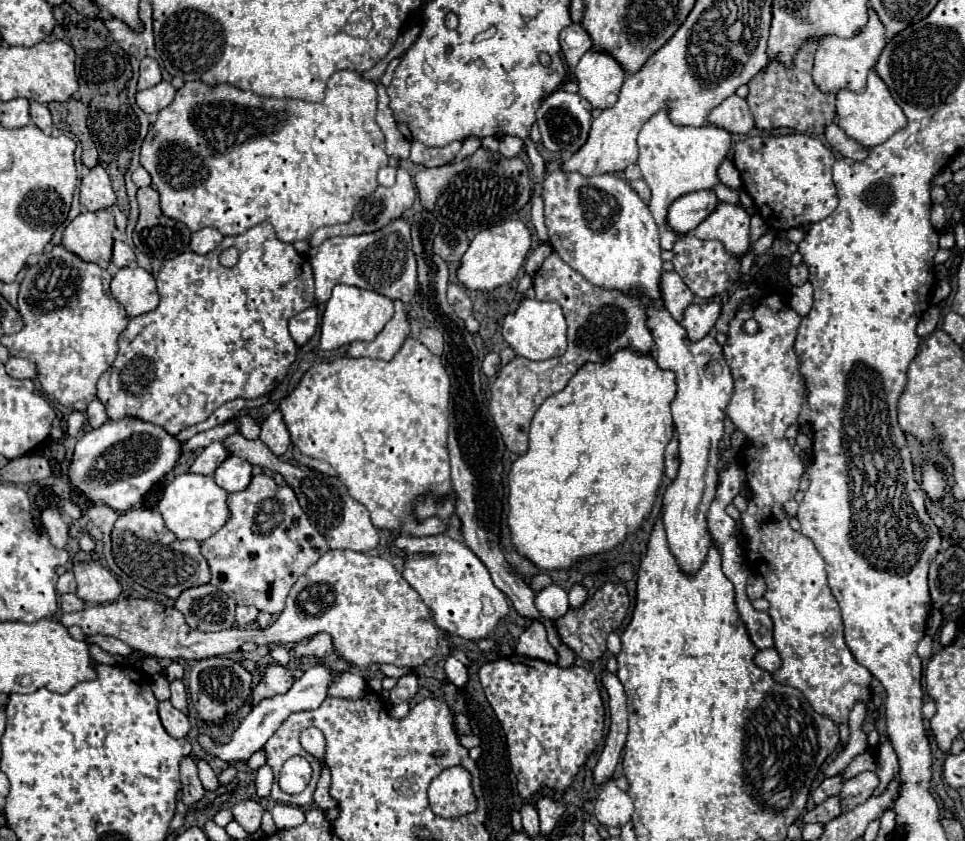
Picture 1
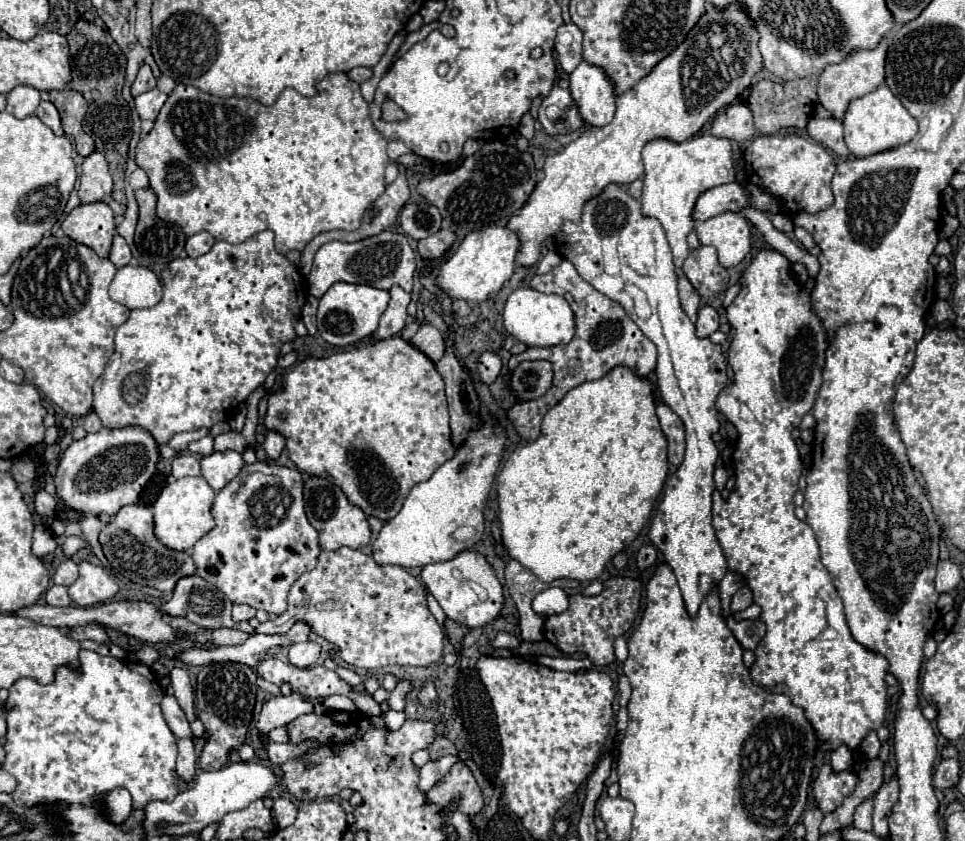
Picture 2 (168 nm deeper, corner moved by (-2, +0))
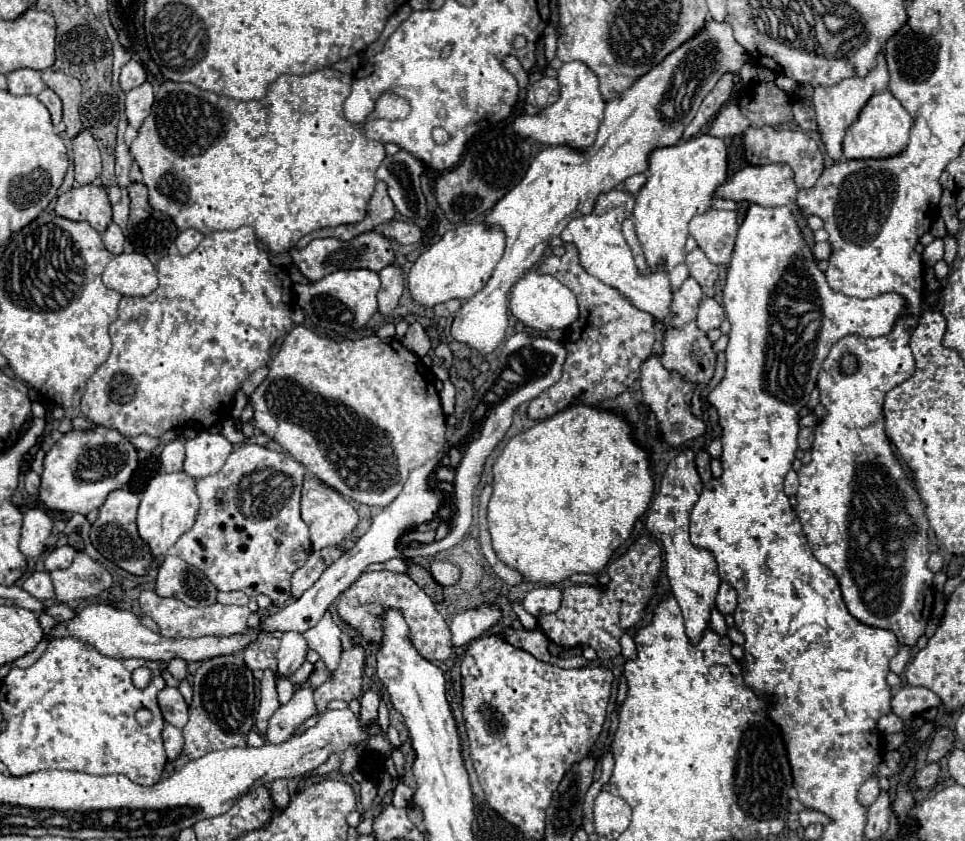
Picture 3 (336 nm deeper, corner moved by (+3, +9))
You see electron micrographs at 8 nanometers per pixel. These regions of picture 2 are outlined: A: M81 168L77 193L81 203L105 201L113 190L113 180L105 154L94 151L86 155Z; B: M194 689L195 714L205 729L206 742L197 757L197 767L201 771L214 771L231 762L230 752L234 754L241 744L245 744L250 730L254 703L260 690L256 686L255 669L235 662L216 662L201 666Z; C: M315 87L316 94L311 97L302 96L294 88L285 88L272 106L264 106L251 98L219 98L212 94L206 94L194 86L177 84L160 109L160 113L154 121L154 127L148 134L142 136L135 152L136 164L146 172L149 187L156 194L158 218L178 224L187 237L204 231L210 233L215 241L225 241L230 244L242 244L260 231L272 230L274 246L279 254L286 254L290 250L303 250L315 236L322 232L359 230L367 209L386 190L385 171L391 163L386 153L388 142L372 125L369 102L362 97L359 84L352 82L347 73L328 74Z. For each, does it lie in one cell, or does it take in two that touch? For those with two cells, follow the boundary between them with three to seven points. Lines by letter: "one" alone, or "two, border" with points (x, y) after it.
A: one
B: one
C: one

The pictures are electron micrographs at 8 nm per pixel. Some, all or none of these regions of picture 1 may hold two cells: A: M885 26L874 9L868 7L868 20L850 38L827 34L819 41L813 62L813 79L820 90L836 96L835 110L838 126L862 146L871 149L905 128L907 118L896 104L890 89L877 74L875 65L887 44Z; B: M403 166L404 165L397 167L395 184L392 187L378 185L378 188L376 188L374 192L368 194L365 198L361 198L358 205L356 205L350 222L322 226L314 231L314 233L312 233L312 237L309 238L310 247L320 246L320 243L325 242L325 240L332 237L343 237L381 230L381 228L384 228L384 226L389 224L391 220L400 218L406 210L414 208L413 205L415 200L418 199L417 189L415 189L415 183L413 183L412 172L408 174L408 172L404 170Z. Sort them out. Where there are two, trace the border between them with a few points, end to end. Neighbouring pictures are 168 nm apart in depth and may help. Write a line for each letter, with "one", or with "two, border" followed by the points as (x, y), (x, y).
A: two, border (874, 69), (871, 68), (868, 71), (862, 90), (854, 91), (842, 87), (835, 95)
B: one

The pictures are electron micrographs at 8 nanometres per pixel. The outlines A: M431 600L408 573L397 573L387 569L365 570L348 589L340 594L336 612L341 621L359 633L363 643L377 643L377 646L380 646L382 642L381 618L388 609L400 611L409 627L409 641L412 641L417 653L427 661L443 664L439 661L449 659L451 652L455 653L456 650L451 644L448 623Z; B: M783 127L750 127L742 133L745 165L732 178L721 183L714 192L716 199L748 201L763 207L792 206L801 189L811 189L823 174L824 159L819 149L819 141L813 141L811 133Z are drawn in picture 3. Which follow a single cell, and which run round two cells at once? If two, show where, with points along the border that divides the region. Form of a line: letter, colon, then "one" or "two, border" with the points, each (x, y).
A: one
B: two, border (747, 164), (783, 163), (792, 172), (794, 184), (799, 189)

